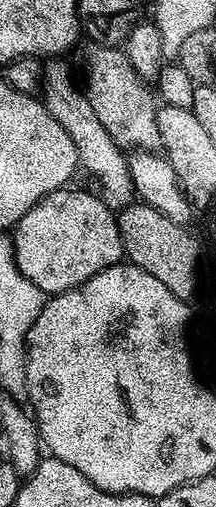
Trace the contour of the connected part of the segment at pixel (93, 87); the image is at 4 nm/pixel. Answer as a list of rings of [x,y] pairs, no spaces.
[[[94,45],[91,46],[91,51],[86,55],[86,83],[84,79],[84,90],[88,101],[92,105],[92,110],[96,112],[96,117],[100,117],[100,125],[104,125],[104,129],[108,129],[108,133],[118,143],[119,147],[123,149],[137,149],[139,151],[151,151],[157,152],[161,148],[162,142],[160,141],[160,129],[158,128],[158,107],[156,106],[156,99],[153,94],[152,96],[146,92],[147,84],[139,78],[136,73],[136,69],[132,69],[132,65],[128,61],[125,50],[119,49],[114,45]]]

